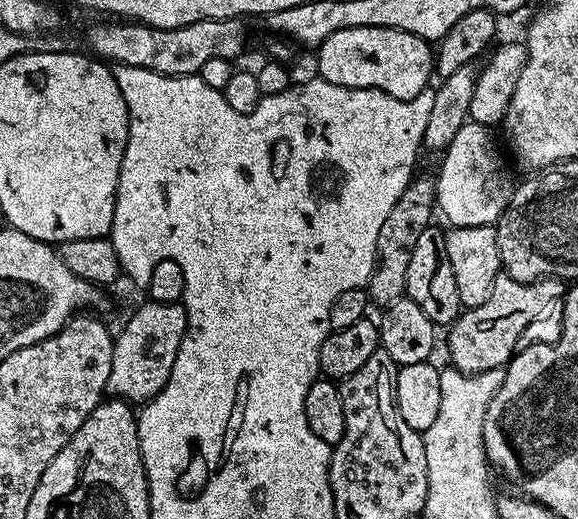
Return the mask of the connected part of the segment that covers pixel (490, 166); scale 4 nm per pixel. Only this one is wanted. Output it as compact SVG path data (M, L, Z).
M466 123L442 153L440 176L435 177L436 202L439 215L444 215L449 225L458 228L495 225L510 202L514 179L504 165L499 146L488 132L491 132L489 125Z

